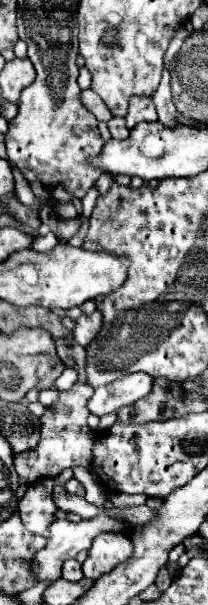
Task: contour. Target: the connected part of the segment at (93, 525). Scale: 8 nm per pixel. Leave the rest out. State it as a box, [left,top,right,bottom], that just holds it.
[30,516,118,582]

